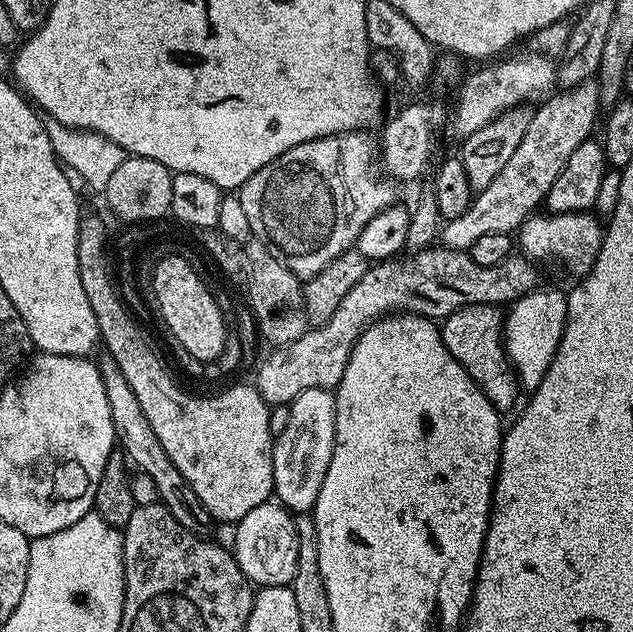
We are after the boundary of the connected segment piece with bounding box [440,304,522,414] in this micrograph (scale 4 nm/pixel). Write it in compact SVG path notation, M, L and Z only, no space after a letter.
M467 304L443 317L440 336L446 350L458 358L458 362L474 378L474 382L486 394L497 412L507 414L522 395L516 371L505 355L502 343L502 312L495 304Z

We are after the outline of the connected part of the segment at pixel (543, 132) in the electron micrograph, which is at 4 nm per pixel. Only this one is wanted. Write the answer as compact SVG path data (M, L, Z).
M595 79L583 80L573 88L557 91L547 97L537 108L540 109L536 113L534 111L531 113L528 129L522 142L518 145L518 150L511 155L510 162L506 163L502 172L490 182L488 187L475 195L472 205L466 210L466 214L447 221L441 227L438 240L443 247L471 250L474 242L478 242L478 238L482 238L484 234L515 233L524 225L525 220L539 209L536 207L539 204L541 207L547 201L550 186L554 186L554 182L563 174L566 162L570 162L570 154L574 154L574 150L578 150L578 146L582 146L582 142L593 135L592 127L595 124L597 127L598 121L601 119L602 107L597 81Z

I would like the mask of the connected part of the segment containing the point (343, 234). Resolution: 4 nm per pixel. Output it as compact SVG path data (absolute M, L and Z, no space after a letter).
M353 130L351 132L343 132L342 134L334 134L333 136L323 136L317 140L307 140L298 146L294 146L290 150L286 150L286 154L282 154L274 162L270 162L266 166L262 166L262 170L258 170L258 174L254 174L244 185L239 188L238 195L242 202L246 214L250 217L250 230L253 237L259 238L267 242L282 257L284 264L291 272L296 273L301 278L311 278L318 275L326 266L330 266L330 262L334 262L341 254L349 251L355 245L356 240L362 234L362 230L368 225L370 220L382 214L388 208L393 207L397 203L396 188L397 181L389 178L378 167L378 140L372 137L373 133L368 130Z

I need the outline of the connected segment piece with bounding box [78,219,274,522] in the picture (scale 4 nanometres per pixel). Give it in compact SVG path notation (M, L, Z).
M85 219L81 223L78 234L78 274L82 278L82 290L86 290L86 298L90 301L90 310L94 310L94 318L98 318L103 347L108 347L105 348L107 355L112 356L114 362L118 362L118 370L126 374L126 382L130 382L130 390L134 390L134 398L138 398L154 434L158 434L162 450L170 454L170 462L178 466L178 474L182 474L190 490L198 494L198 502L206 506L213 521L237 522L254 507L269 503L274 496L274 437L270 434L270 406L262 398L260 391L251 383L236 384L217 396L204 396L199 400L196 396L187 396L172 381L167 366L160 361L160 356L152 349L147 334L140 329L141 321L133 315L121 295L121 289L114 279L113 261L108 261L108 236L96 220Z

